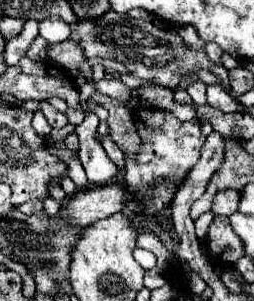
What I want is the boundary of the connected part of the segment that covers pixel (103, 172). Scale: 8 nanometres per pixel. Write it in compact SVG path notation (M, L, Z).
M87 113L85 119L75 127L75 133L79 137L77 155L83 163L83 169L87 173L89 183L105 185L115 177L117 167L107 157L101 143L97 141L97 125L99 125L99 117L95 113Z

